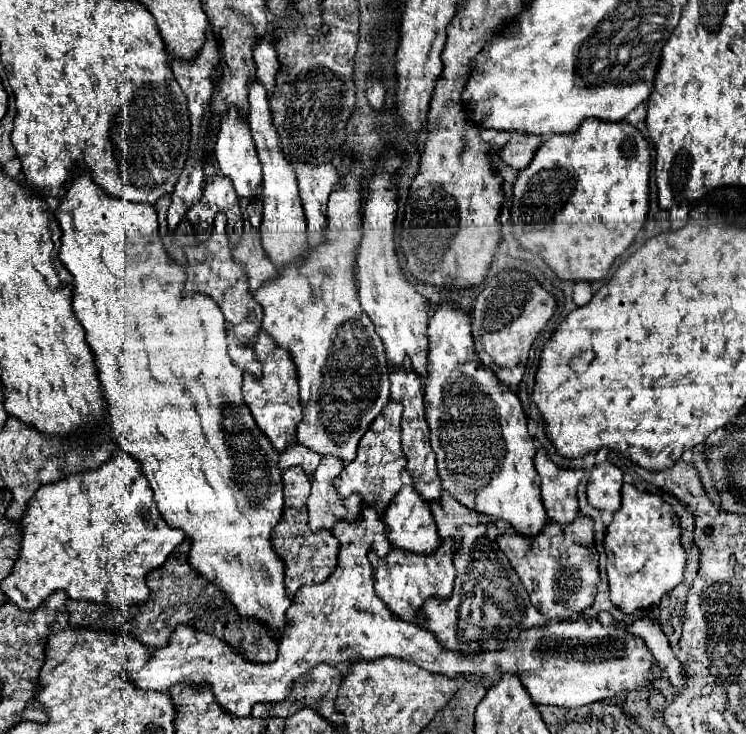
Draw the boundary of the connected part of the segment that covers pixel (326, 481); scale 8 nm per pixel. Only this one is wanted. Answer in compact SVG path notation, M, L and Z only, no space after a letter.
M322 455L320 465L316 467L312 481L312 493L308 497L308 515L310 527L316 529L332 529L336 519L358 519L358 507L362 497L350 495L340 497L332 479L342 471L342 457L338 455Z

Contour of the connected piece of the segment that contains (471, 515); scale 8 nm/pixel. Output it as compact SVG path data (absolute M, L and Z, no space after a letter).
M448 491L442 493L442 497L438 501L434 501L432 507L432 515L436 519L436 525L438 525L438 535L442 539L456 539L458 537L458 527L464 525L464 523L486 523L486 521L492 521L488 515L484 513L478 513L478 511L472 511L468 507L462 507L462 503L454 501Z

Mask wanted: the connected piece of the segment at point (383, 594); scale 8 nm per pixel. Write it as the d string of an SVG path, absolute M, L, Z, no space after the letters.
M442 543L434 553L422 555L392 547L386 557L378 557L370 551L370 563L374 567L374 587L376 595L388 605L388 609L404 621L416 623L416 613L430 595L450 597L456 569L452 565L452 547L454 543Z

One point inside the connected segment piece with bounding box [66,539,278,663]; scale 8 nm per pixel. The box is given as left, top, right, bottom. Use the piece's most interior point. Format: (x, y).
(179, 595)

